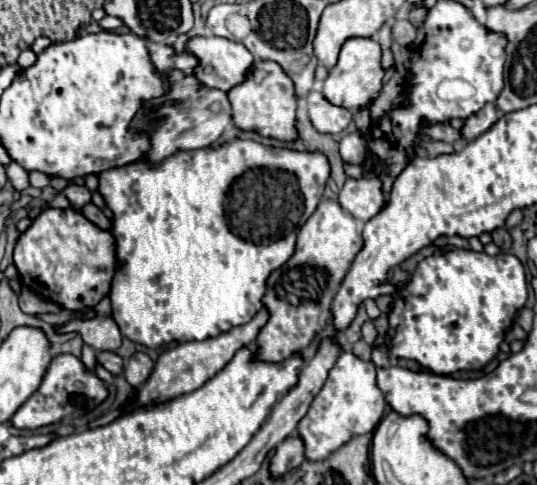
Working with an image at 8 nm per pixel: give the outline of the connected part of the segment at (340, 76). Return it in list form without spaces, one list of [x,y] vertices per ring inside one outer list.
[[[353,38],[343,44],[337,64],[329,70],[329,76],[323,82],[321,94],[335,106],[361,108],[379,96],[383,74],[385,70],[381,68],[381,44],[373,38]]]

